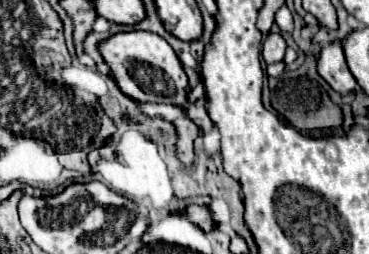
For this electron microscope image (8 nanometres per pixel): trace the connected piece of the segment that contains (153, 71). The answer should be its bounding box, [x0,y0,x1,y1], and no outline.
[98,30,213,133]

